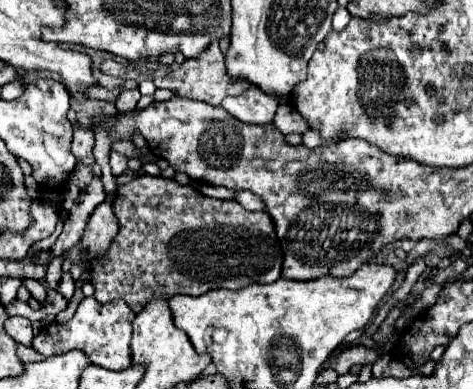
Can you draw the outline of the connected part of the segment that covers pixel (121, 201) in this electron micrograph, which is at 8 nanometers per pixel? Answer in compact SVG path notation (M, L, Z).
M140 175L118 189L122 191L114 203L114 215L120 231L112 239L110 249L90 261L90 283L96 287L94 299L100 303L124 299L134 313L140 313L140 309L156 297L172 297L180 293L202 295L218 287L242 289L252 283L274 283L280 279L280 241L266 211L252 213L236 201L206 197L188 185L150 175Z

